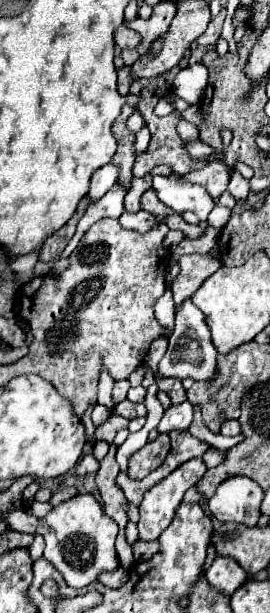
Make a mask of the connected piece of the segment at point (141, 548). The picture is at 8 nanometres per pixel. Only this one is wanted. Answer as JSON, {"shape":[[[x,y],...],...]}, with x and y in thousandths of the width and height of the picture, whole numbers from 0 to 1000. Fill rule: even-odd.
{"shape":[[[507,881],[500,891],[493,891],[493,904],[500,904],[500,914],[515,910],[552,910],[559,904],[574,904],[581,897],[581,884],[559,881],[559,884],[530,884],[530,881]]]}

